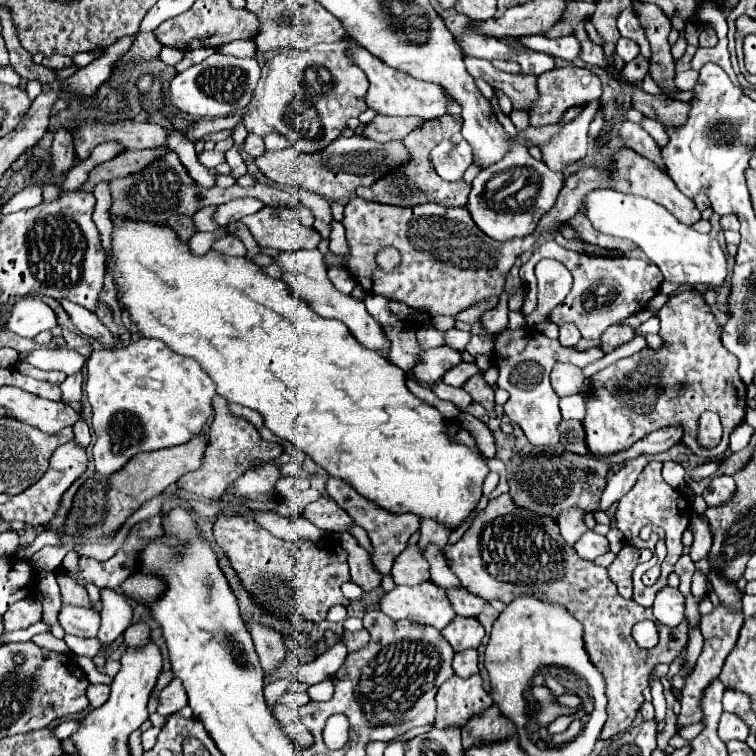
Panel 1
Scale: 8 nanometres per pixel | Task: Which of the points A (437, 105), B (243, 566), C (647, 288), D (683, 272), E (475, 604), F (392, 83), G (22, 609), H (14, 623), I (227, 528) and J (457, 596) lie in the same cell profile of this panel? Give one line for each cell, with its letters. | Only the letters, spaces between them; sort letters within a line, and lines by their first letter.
A F
B I
C
D
E J
G H

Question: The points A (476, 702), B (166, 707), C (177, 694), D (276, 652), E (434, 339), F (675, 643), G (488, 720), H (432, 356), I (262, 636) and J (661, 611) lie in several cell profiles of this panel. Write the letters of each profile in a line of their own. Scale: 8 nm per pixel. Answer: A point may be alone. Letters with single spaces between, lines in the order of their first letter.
A
B C
D I
E
F
G
H
J

